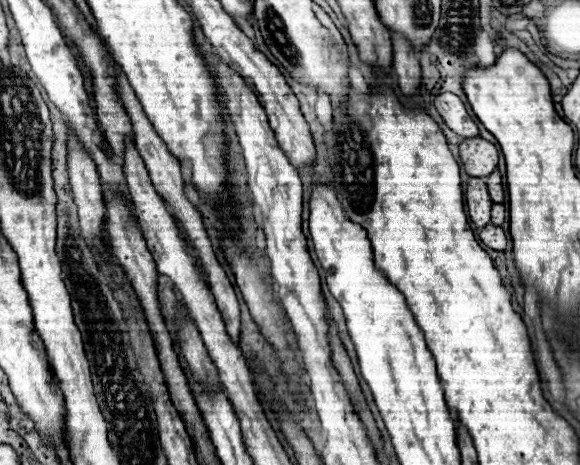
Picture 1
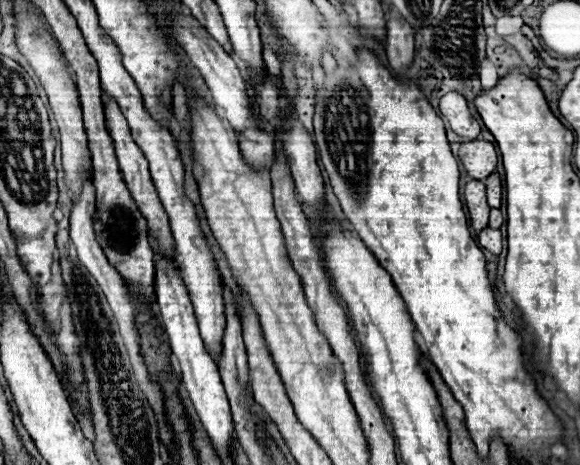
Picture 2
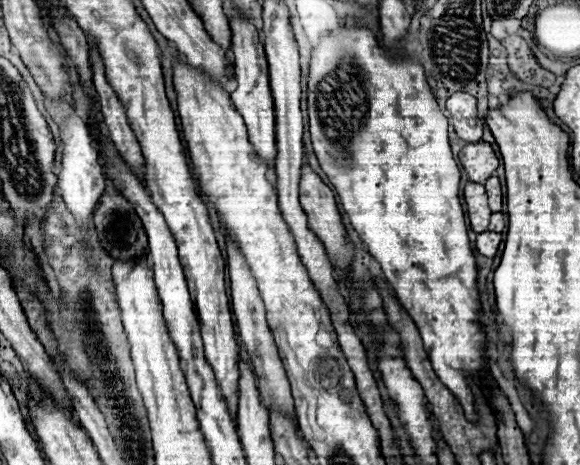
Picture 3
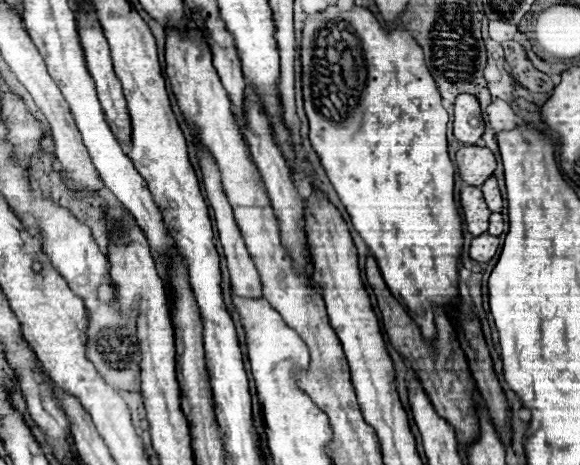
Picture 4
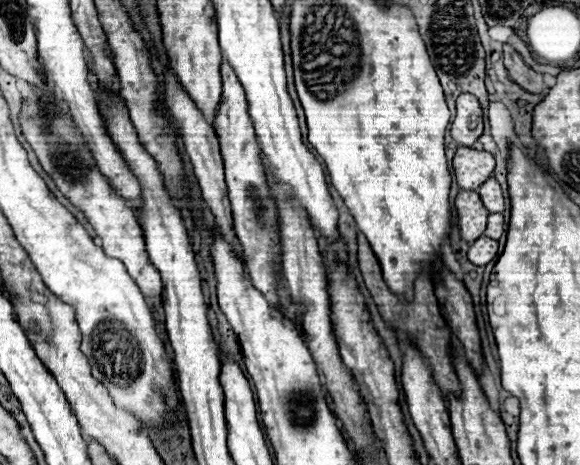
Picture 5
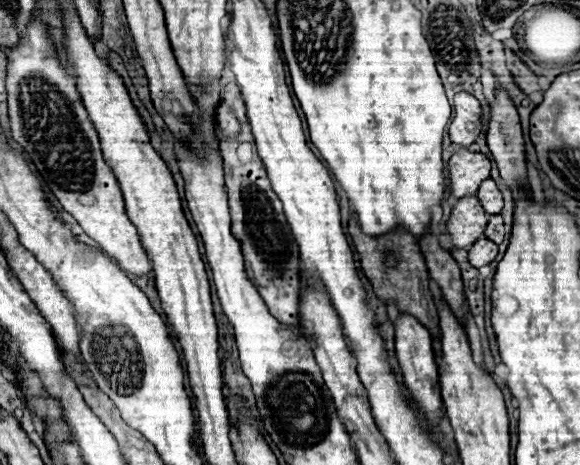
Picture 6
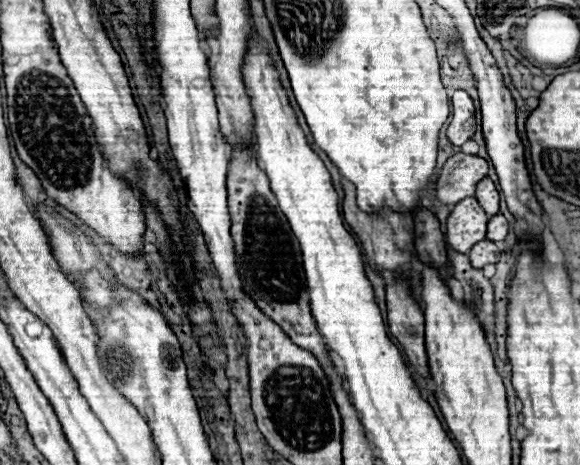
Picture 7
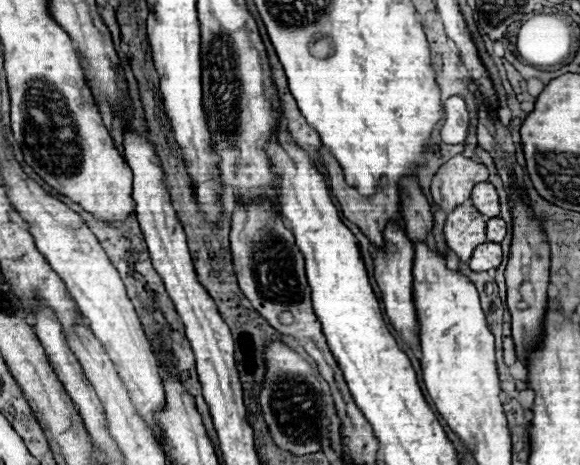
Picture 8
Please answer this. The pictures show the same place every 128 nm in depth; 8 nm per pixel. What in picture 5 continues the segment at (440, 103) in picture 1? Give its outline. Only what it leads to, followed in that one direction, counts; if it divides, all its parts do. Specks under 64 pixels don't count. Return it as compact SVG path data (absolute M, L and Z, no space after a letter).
M460 94L456 100L456 118L450 128L452 138L462 146L472 146L482 134L482 108L474 94Z

